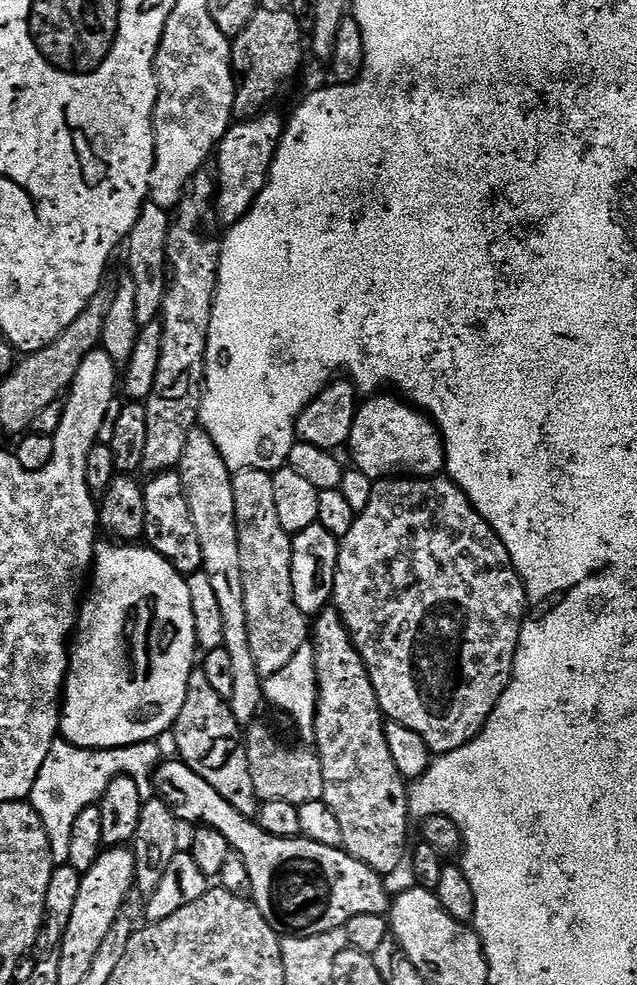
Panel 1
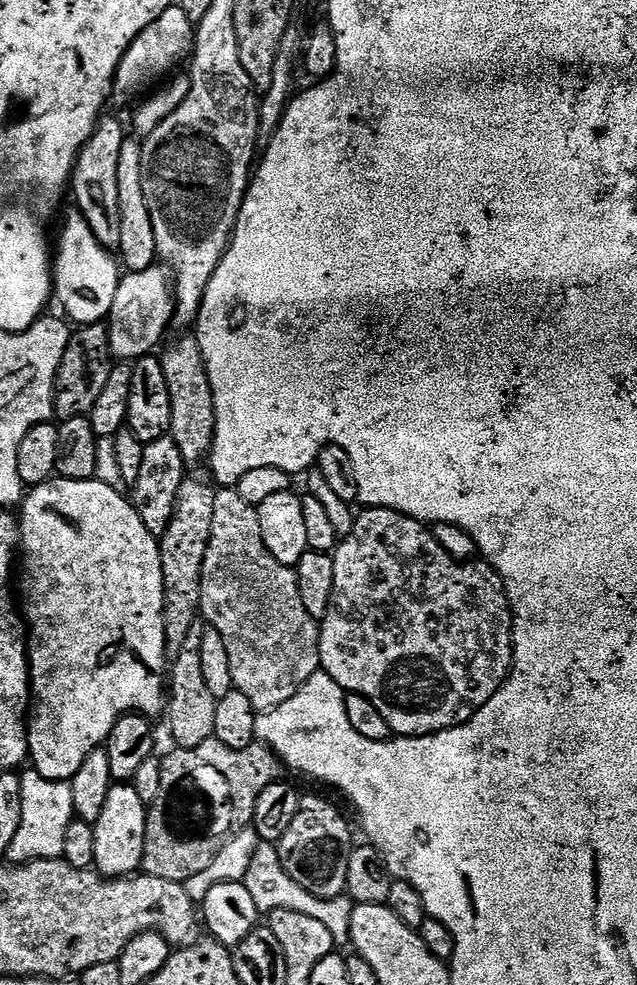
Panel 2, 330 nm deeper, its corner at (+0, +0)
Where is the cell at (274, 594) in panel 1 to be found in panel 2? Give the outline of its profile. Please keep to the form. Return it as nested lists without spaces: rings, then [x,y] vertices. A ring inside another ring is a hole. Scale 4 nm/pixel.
[[[220,488],[214,498],[214,526],[210,530],[210,542],[206,550],[206,558],[202,562],[202,598],[200,599],[200,616],[218,634],[222,634],[222,642],[226,642],[226,655],[230,658],[230,678],[232,687],[237,692],[246,694],[250,698],[250,706],[256,708],[257,713],[275,712],[282,702],[290,702],[296,691],[309,680],[315,672],[321,671],[320,667],[320,625],[316,619],[309,614],[306,606],[302,606],[302,594],[298,594],[298,578],[295,568],[282,566],[270,550],[266,550],[266,542],[262,542],[262,526],[258,526],[258,514],[256,505],[251,504],[241,492],[235,488]]]

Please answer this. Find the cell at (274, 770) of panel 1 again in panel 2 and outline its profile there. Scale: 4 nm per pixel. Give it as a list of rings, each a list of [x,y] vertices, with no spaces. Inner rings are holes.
[[[213,738],[202,742],[197,748],[173,747],[171,751],[168,757],[165,755],[161,759],[162,790],[158,790],[158,798],[154,798],[148,808],[142,868],[154,878],[184,884],[192,876],[207,870],[230,836],[252,824],[252,815],[262,790],[281,779],[282,761],[263,742],[253,742],[244,748],[231,748]]]

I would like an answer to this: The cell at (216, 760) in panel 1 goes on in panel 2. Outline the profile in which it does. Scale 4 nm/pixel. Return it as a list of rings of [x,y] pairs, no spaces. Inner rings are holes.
[[[196,619],[182,642],[182,650],[171,661],[170,671],[166,676],[166,717],[168,728],[172,731],[172,744],[178,748],[197,748],[202,742],[214,737],[214,710],[217,697],[210,694],[206,678],[202,678],[202,638],[206,624],[203,619]]]

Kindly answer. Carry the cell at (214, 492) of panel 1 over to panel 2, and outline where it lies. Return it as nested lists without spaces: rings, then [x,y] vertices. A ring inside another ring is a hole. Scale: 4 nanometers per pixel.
[[[195,335],[169,339],[159,353],[162,371],[166,374],[166,387],[170,389],[170,435],[182,453],[185,465],[200,464],[209,459],[212,439],[216,436],[216,407],[206,362]]]

